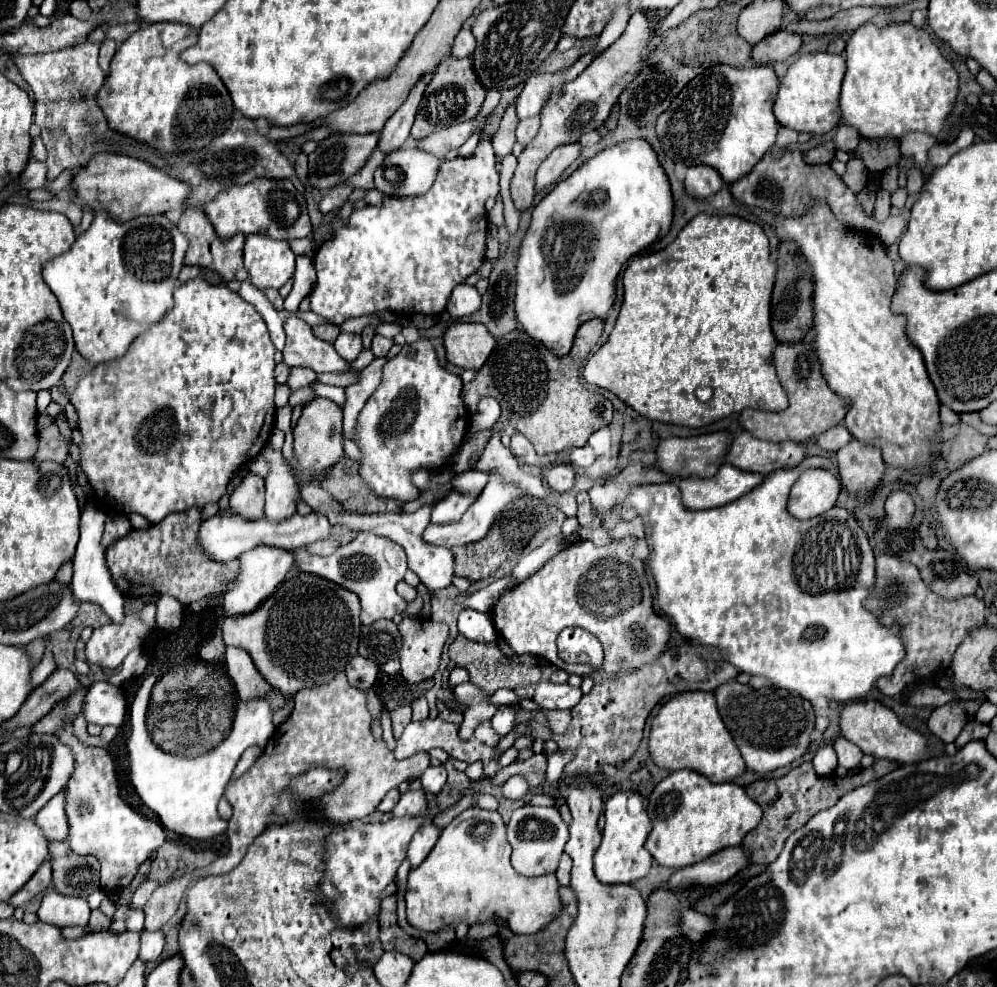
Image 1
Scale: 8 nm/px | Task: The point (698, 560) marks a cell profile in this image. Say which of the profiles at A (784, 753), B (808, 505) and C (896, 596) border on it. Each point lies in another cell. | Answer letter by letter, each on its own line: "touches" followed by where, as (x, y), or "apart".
A: touches (794, 692)
B: touches (795, 482)
C: touches (884, 625)

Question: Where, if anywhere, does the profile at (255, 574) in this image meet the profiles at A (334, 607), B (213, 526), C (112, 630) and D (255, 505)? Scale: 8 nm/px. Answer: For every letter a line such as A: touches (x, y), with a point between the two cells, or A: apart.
A: touches (258, 605)
B: touches (267, 545)
C: apart
D: apart

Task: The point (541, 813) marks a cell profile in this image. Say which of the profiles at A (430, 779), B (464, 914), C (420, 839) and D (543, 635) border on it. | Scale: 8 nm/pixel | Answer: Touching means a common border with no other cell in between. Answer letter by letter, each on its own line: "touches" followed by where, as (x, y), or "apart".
A: apart
B: touches (512, 865)
C: apart
D: apart

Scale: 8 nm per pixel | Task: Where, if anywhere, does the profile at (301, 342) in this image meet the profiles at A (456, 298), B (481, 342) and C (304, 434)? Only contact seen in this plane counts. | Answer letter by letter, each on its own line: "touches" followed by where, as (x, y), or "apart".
A: apart
B: apart
C: apart

